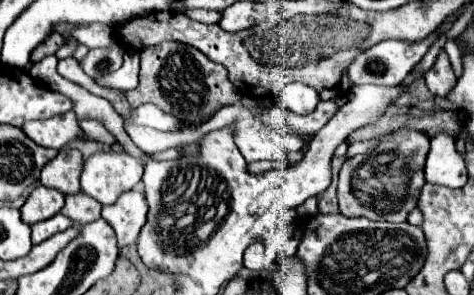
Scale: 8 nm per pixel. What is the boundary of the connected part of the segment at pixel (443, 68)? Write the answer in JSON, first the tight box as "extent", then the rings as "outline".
{"extent":[425,53,457,97],"outline":[[[441,53],[437,63],[425,73],[425,83],[427,83],[427,89],[431,91],[431,95],[435,95],[435,97],[445,97],[449,93],[449,87],[453,87],[453,83],[457,83],[457,77],[455,77],[445,53]]]}

